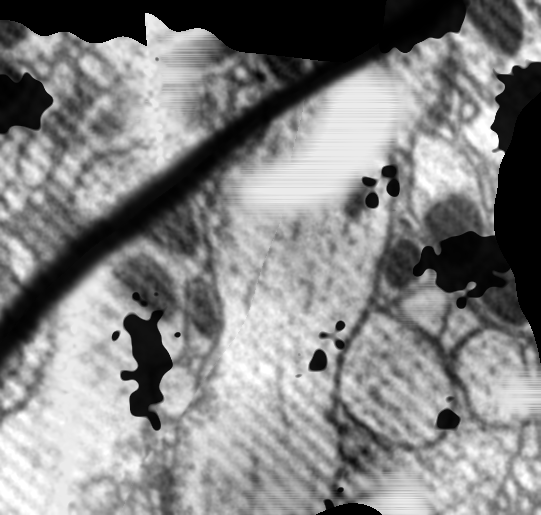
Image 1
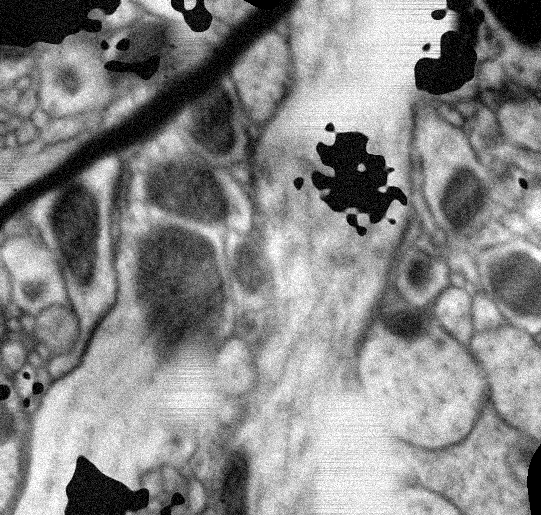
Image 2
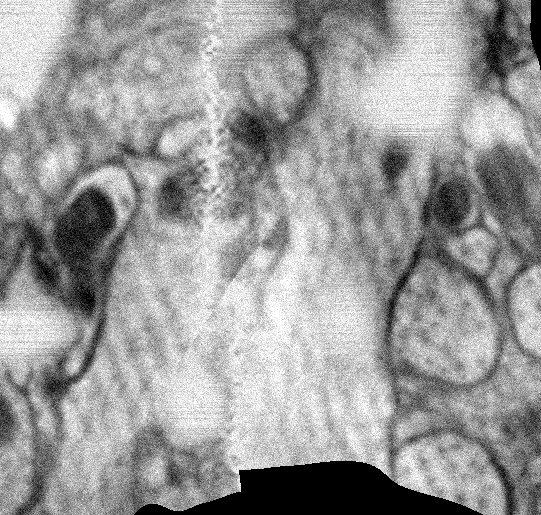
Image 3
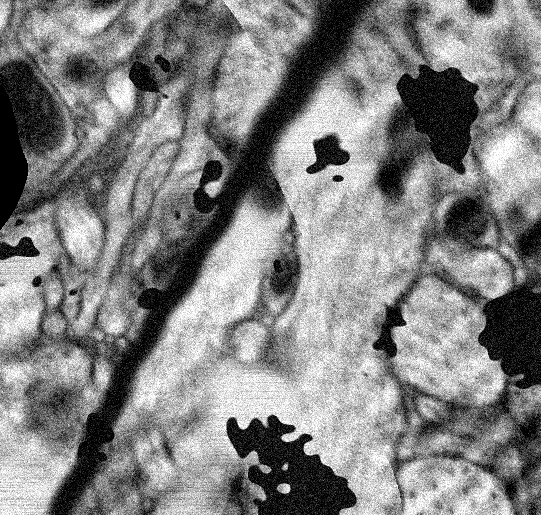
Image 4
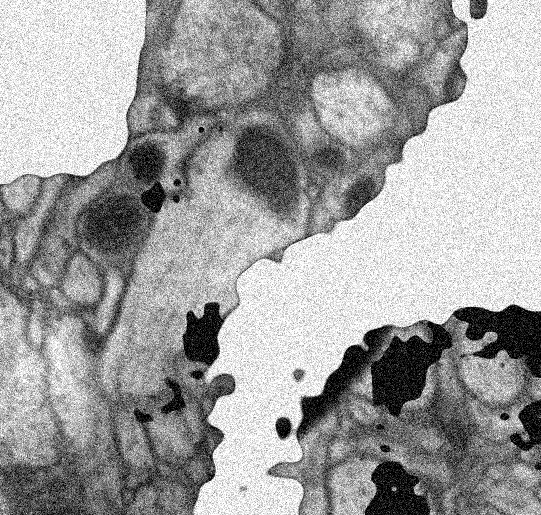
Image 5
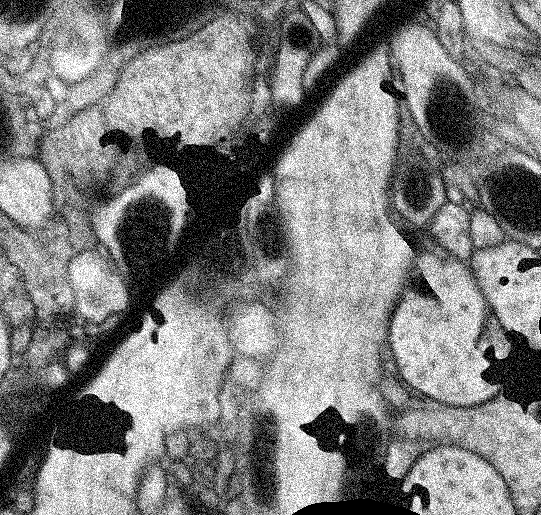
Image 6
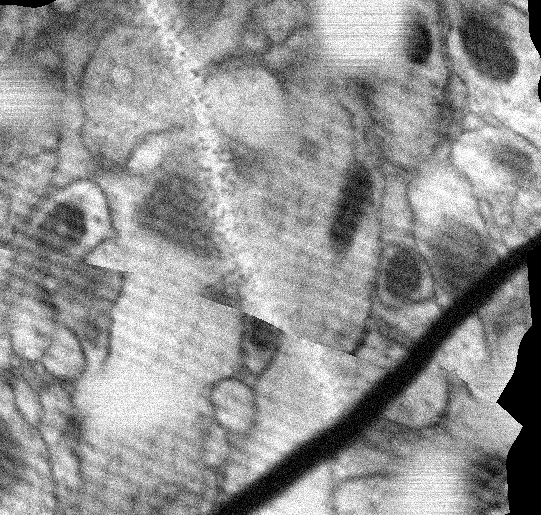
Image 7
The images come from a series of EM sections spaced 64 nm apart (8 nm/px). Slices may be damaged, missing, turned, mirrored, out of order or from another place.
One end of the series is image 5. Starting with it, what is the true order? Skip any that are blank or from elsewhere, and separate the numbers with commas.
5, 4, 7, 3, 1, 6, 2

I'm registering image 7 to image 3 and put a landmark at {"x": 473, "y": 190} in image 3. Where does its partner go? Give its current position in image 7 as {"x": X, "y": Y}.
{"x": 422, "y": 262}

